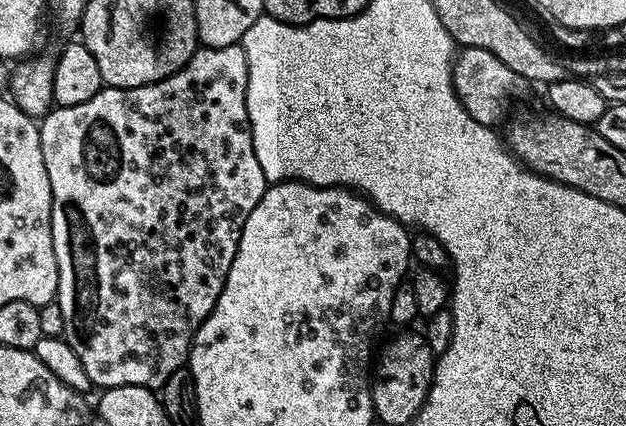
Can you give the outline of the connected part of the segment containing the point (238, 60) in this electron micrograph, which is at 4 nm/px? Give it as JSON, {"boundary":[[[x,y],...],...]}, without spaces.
{"boundary":[[[241,45],[228,48],[202,46],[172,76],[140,88],[112,88],[106,86],[92,100],[84,100],[79,106],[55,105],[40,122],[40,148],[44,152],[44,168],[48,168],[48,184],[52,184],[52,248],[56,248],[58,269],[57,303],[64,312],[64,339],[80,358],[88,380],[95,387],[147,386],[155,392],[172,376],[183,369],[190,356],[194,333],[204,324],[212,312],[228,268],[236,256],[240,244],[240,232],[244,232],[244,220],[267,188],[264,168],[256,160],[256,148],[252,144],[252,132],[248,120],[248,64]]]}

